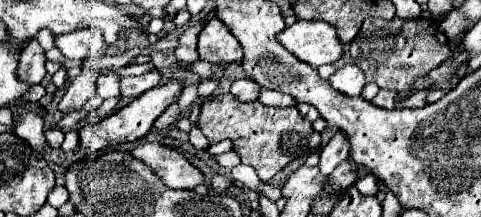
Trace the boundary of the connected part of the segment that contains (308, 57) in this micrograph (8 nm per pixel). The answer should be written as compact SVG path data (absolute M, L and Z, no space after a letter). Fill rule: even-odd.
M295 21L277 35L277 41L299 61L315 69L335 63L343 53L333 25L325 21Z

